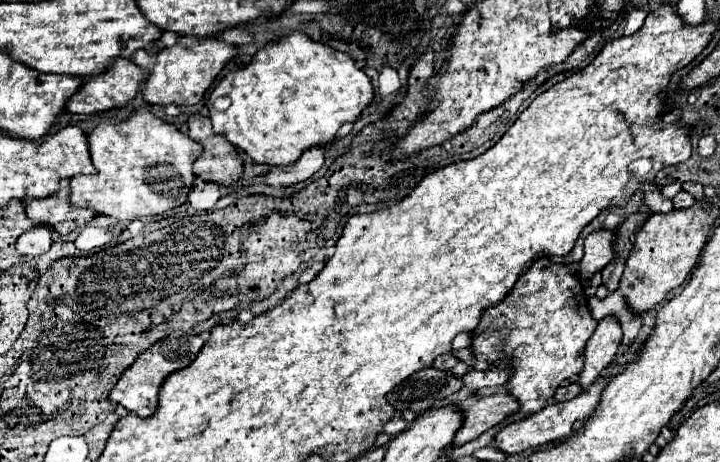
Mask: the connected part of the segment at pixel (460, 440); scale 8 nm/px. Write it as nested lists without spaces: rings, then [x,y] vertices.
[[[507,393],[491,395],[491,397],[469,397],[453,405],[461,407],[463,413],[463,423],[455,433],[453,445],[465,445],[467,441],[477,439],[487,429],[505,421],[511,415],[511,411],[515,413],[519,407],[517,401]]]

